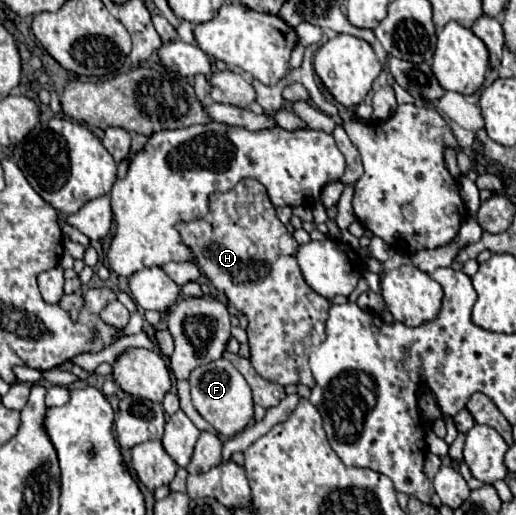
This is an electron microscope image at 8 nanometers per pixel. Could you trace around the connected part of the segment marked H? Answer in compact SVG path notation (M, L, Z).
M243 178L229 192L209 200L209 214L195 222L179 222L181 240L193 250L199 270L223 290L229 302L249 318L247 336L255 370L281 386L315 386L309 358L315 344L323 342L323 324L329 300L313 292L297 266L297 242L275 216L275 208L263 184Z

